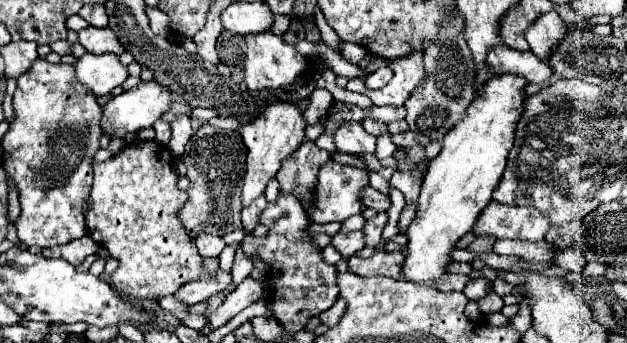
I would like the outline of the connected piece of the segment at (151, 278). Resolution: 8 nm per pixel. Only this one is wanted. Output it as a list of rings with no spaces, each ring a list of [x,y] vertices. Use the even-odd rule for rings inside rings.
[[[156,141],[130,143],[112,159],[94,163],[92,167],[92,211],[86,215],[86,227],[90,237],[118,261],[110,283],[122,297],[158,301],[174,295],[188,281],[210,275],[202,265],[194,239],[188,237],[176,217],[188,193],[178,187],[174,157],[164,145]]]

